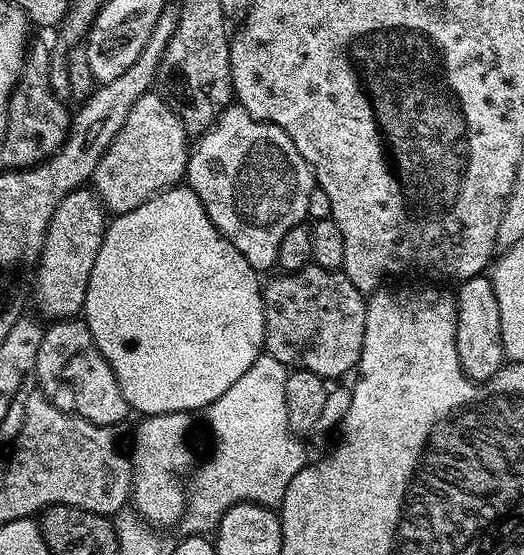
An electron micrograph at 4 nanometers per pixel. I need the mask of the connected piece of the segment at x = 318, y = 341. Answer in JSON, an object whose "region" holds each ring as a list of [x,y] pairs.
{"region":[[[312,264],[281,272],[270,282],[264,283],[261,299],[265,317],[264,353],[278,358],[286,368],[300,368],[307,372],[317,373],[326,380],[341,380],[345,373],[356,371],[357,361],[363,352],[363,332],[365,331],[366,295],[351,284],[351,280],[341,270],[328,270]]]}

